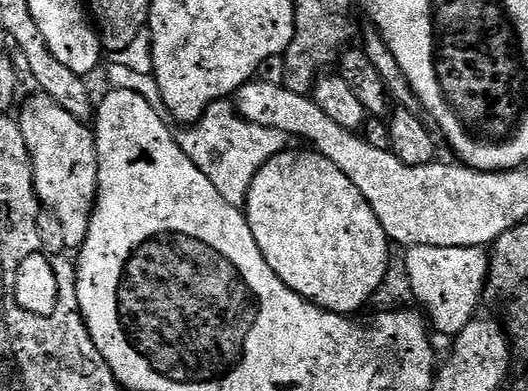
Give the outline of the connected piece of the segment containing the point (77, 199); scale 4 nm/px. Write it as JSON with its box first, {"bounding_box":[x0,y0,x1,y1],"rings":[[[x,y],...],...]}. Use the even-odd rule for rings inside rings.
{"bounding_box":[17,96,99,251],"rings":[[[38,96],[31,97],[24,103],[23,110],[17,113],[17,120],[31,156],[35,194],[39,197],[40,206],[57,217],[65,234],[67,249],[75,251],[82,246],[84,238],[87,237],[91,213],[95,210],[95,197],[99,194],[99,156],[95,150],[95,135],[90,124],[69,115],[69,111],[65,111],[65,107],[61,107],[51,97]]]}

